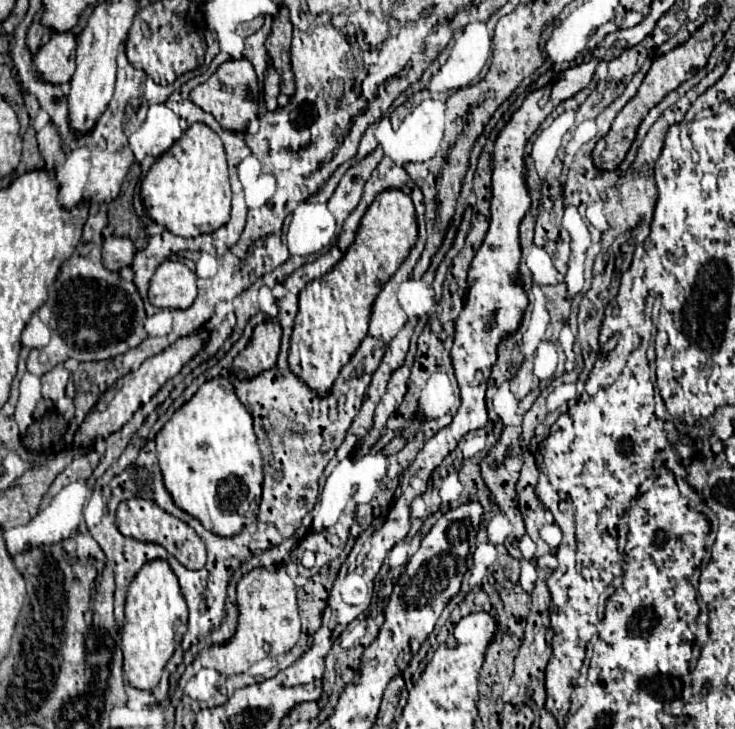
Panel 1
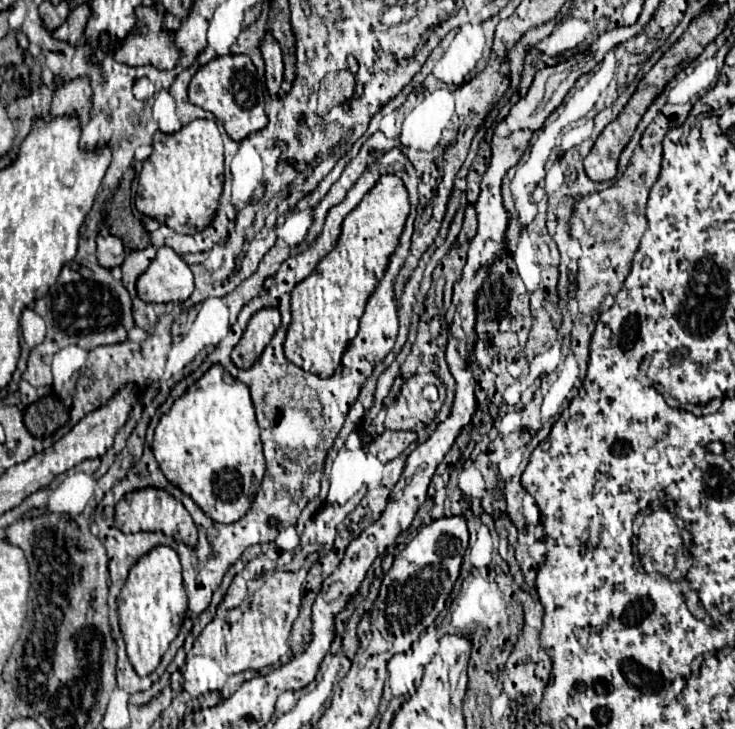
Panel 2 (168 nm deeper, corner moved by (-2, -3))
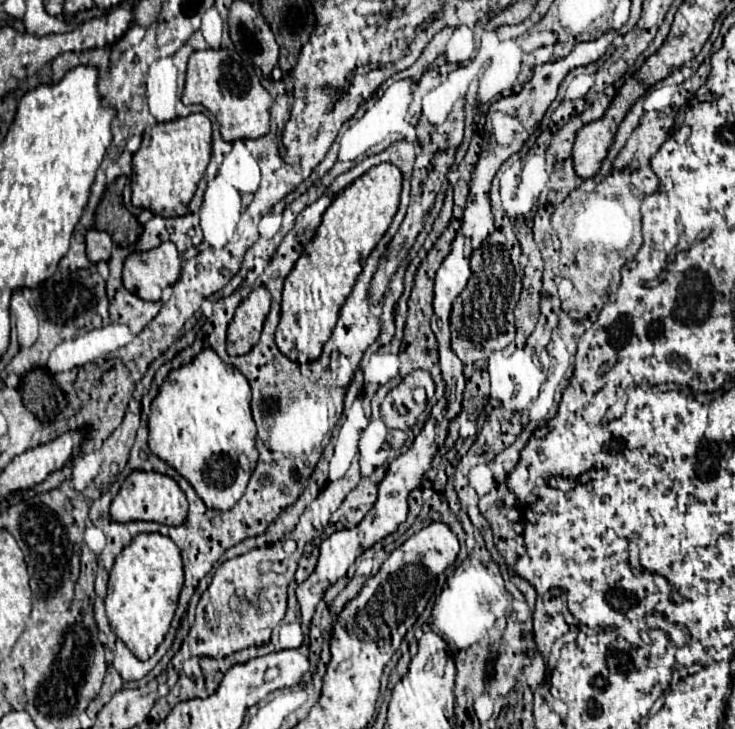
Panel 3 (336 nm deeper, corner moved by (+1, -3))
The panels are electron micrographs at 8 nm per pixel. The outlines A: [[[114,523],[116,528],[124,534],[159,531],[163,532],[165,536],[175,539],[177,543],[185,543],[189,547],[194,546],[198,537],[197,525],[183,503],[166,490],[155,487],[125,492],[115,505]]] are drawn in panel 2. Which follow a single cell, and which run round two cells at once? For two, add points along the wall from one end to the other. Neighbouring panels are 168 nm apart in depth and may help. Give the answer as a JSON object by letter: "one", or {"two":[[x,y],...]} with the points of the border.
{"A":"one"}

